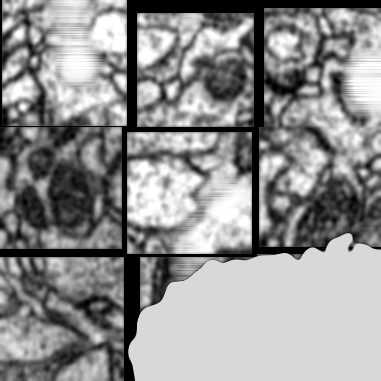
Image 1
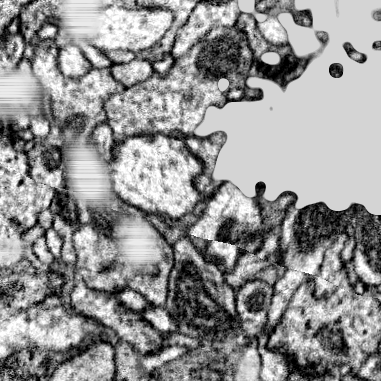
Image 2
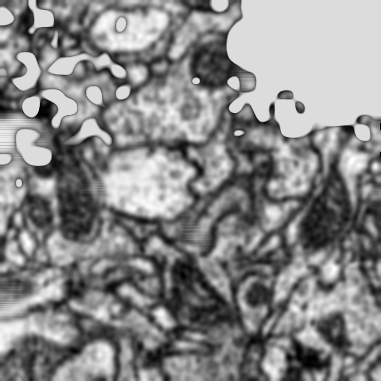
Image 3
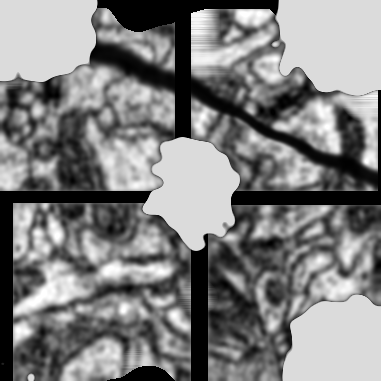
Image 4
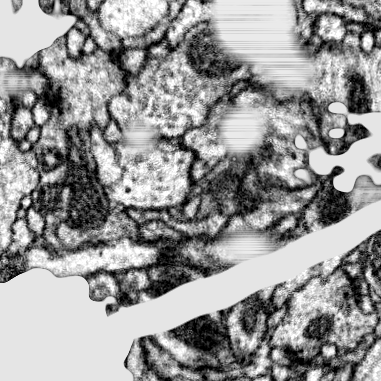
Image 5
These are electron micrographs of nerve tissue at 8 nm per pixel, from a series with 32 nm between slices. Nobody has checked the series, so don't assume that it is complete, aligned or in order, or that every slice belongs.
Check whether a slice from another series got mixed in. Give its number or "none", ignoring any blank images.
none

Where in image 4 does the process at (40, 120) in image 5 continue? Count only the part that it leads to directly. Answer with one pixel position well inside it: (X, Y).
(38, 110)

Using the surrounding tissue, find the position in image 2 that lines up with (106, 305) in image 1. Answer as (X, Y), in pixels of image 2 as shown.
(137, 299)

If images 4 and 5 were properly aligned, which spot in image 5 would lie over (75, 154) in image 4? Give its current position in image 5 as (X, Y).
(83, 165)

